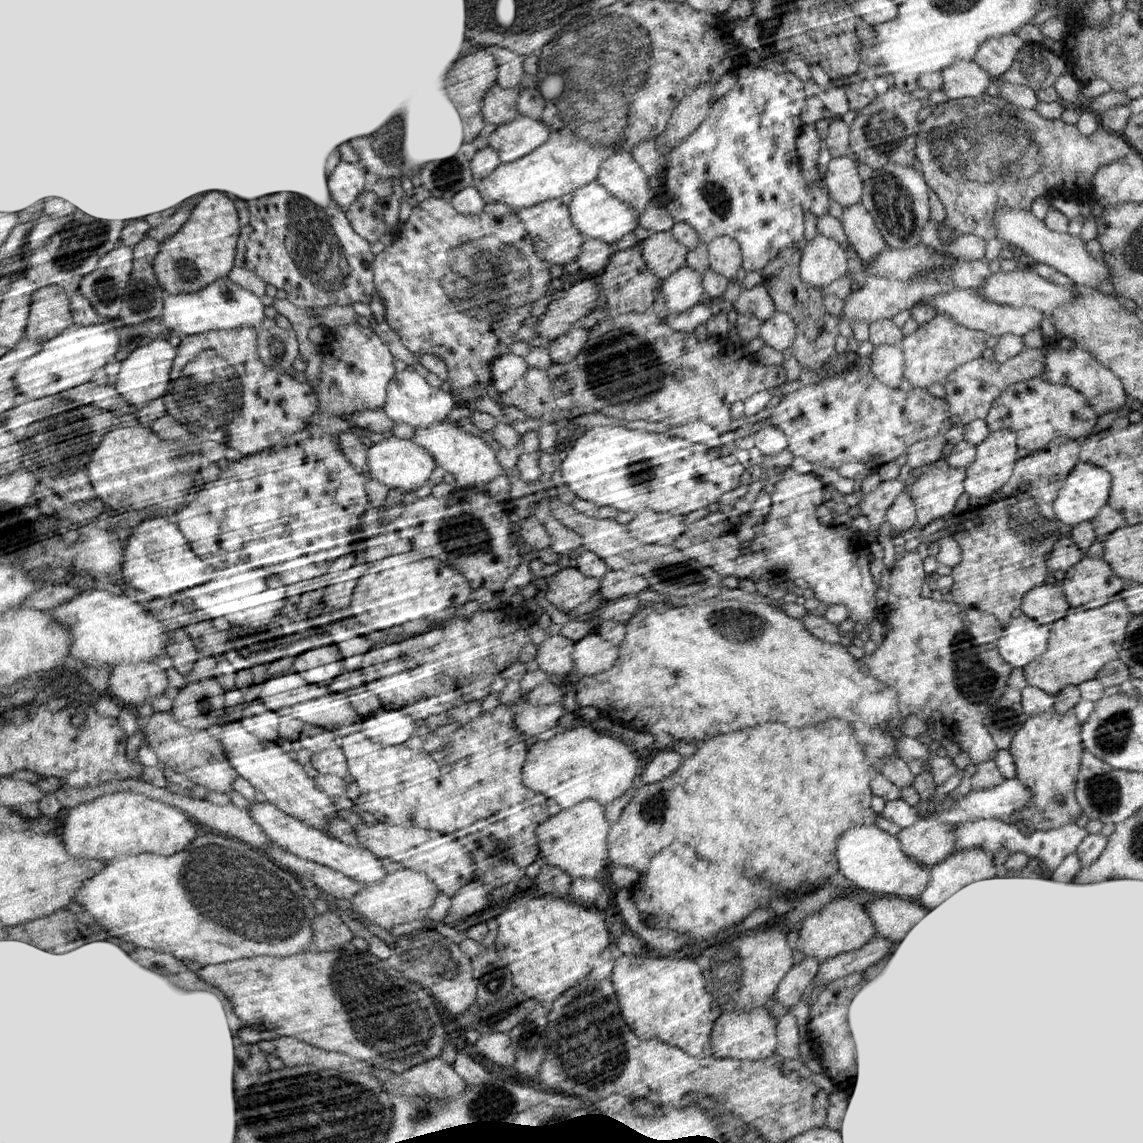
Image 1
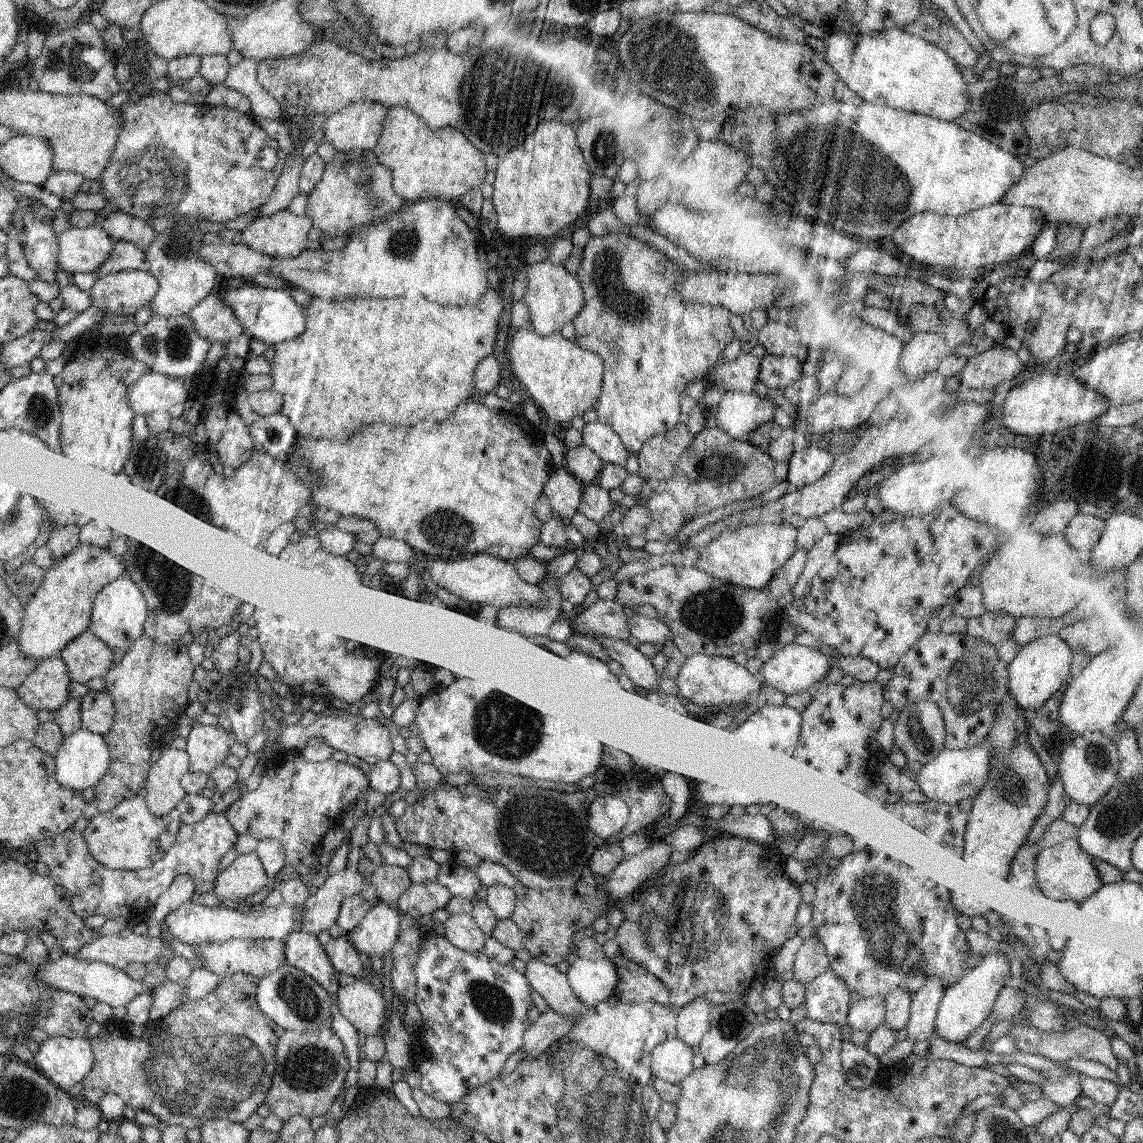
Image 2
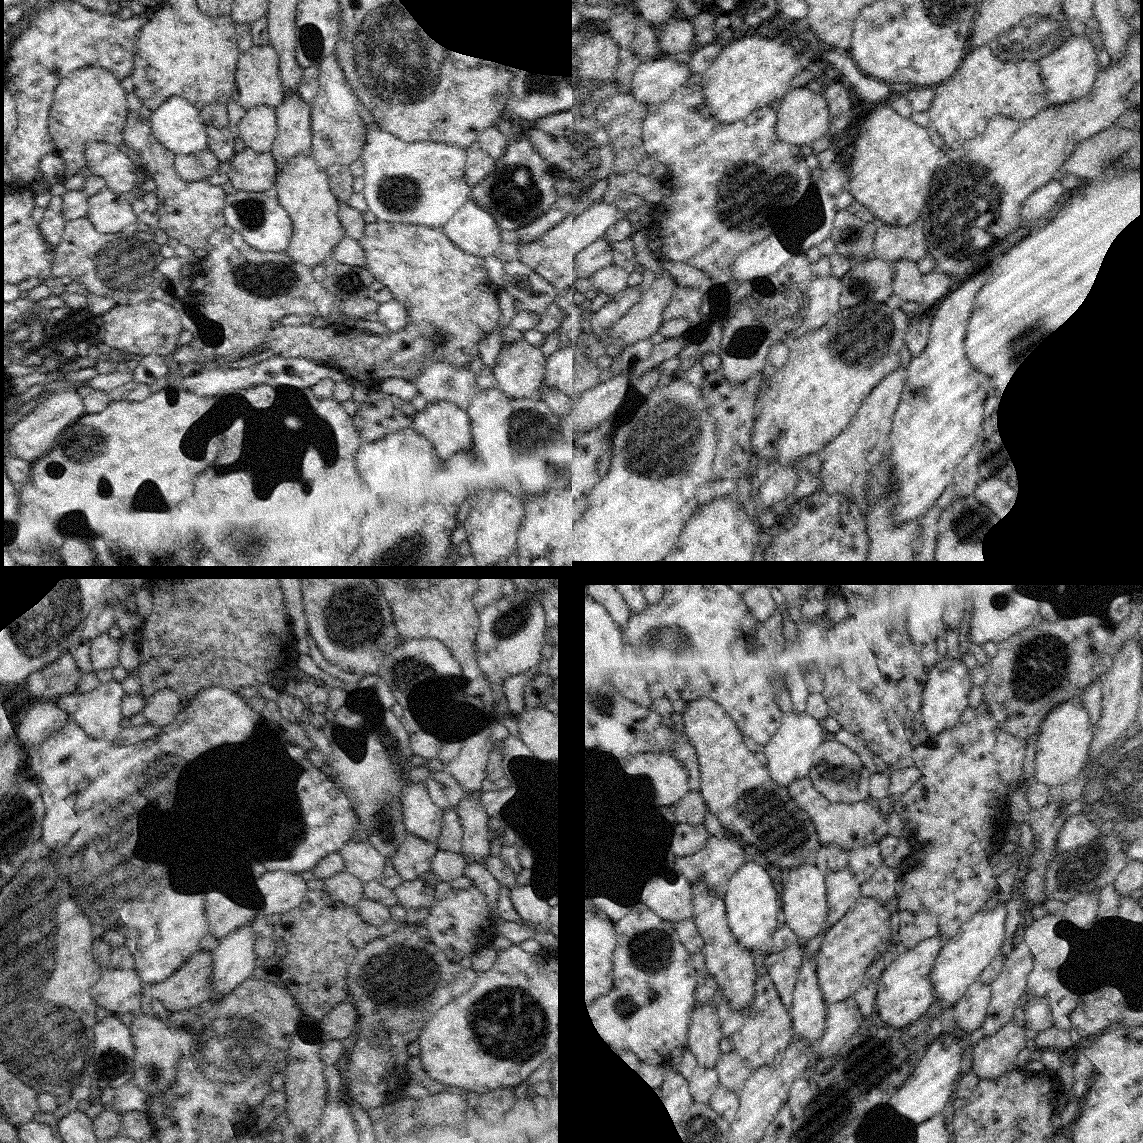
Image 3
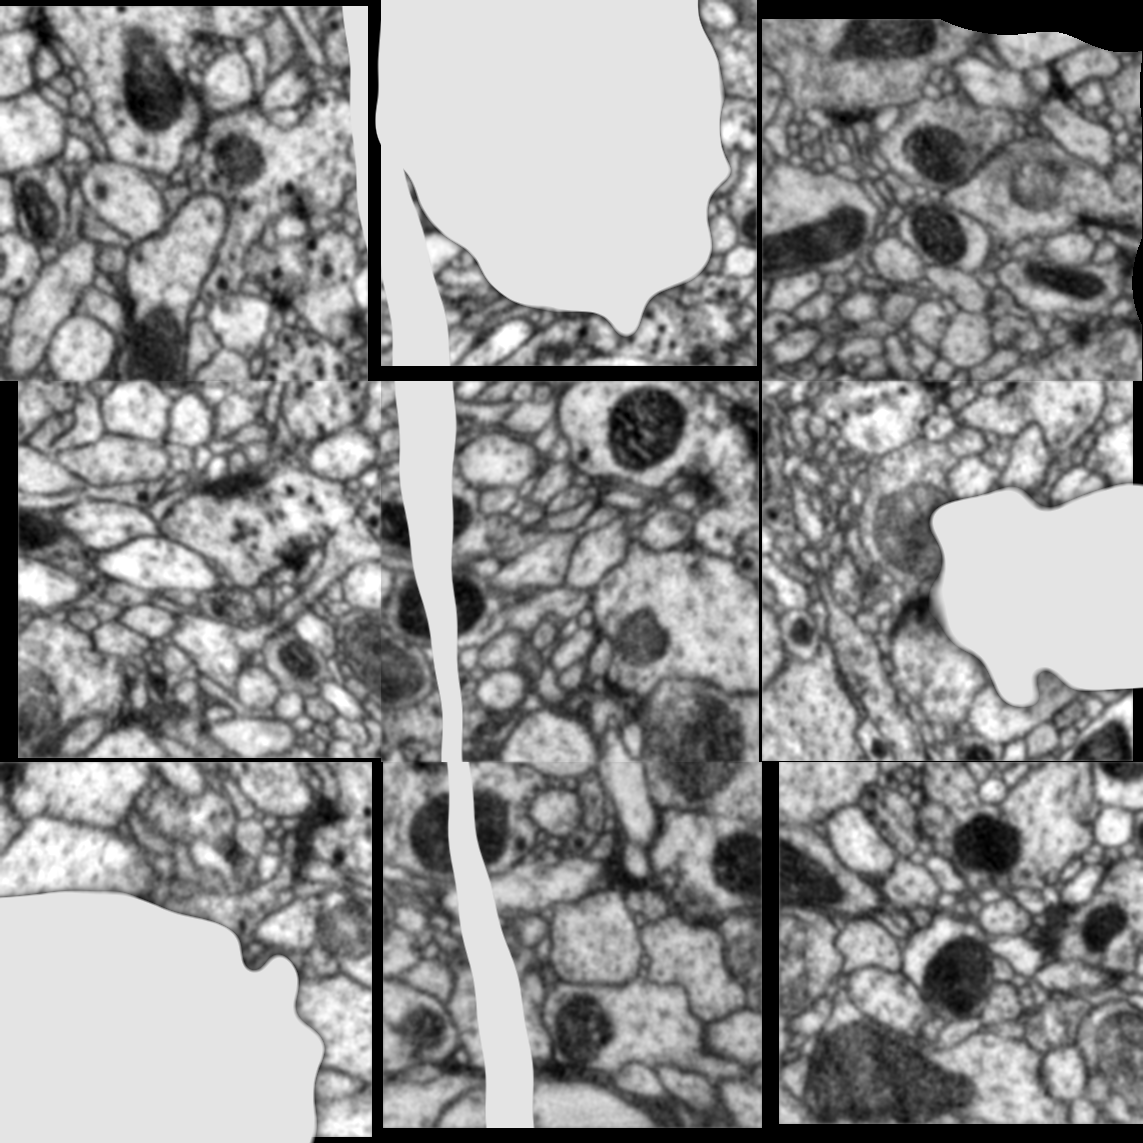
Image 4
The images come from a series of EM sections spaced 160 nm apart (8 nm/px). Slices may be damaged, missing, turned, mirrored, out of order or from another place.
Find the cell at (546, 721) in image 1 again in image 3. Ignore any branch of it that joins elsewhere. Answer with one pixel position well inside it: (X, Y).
(659, 78)

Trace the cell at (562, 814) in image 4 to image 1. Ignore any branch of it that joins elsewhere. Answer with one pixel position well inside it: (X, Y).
(576, 837)

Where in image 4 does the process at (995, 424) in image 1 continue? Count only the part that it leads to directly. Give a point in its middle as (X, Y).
(1065, 400)

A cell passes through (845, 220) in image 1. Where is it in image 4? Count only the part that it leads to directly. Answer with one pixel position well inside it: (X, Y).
(961, 286)

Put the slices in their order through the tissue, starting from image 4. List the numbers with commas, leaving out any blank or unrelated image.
4, 3, 2, 1

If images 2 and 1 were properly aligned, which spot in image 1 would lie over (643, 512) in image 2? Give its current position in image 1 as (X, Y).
(494, 645)

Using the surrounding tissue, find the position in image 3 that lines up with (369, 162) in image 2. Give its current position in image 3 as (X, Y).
(1032, 41)

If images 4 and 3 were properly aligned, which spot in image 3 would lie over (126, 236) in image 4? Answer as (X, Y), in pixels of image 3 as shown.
(686, 790)

